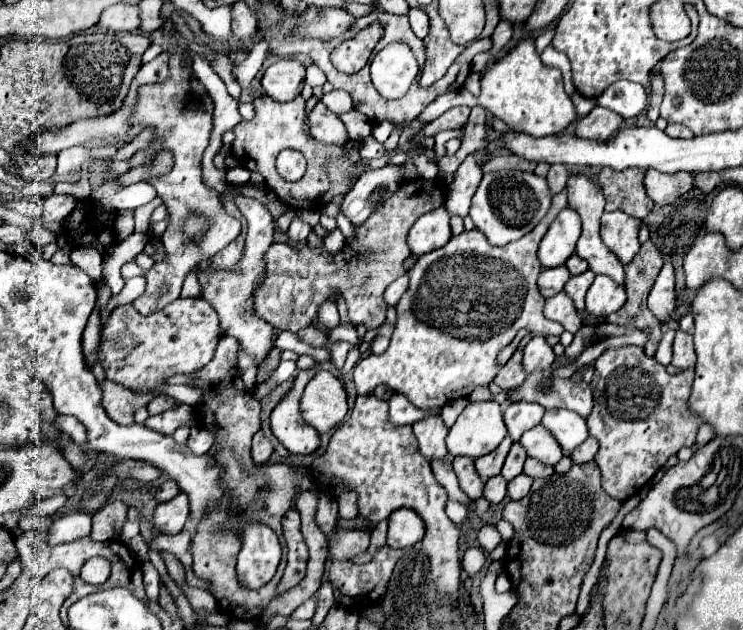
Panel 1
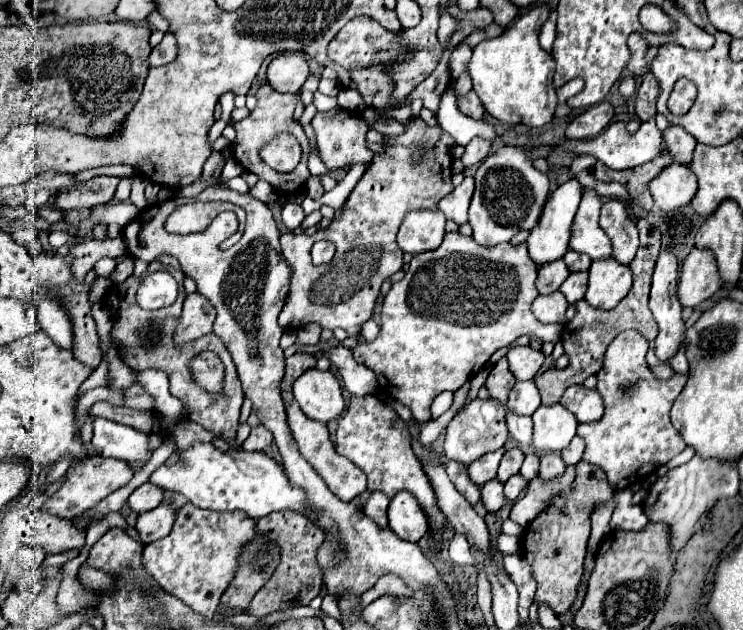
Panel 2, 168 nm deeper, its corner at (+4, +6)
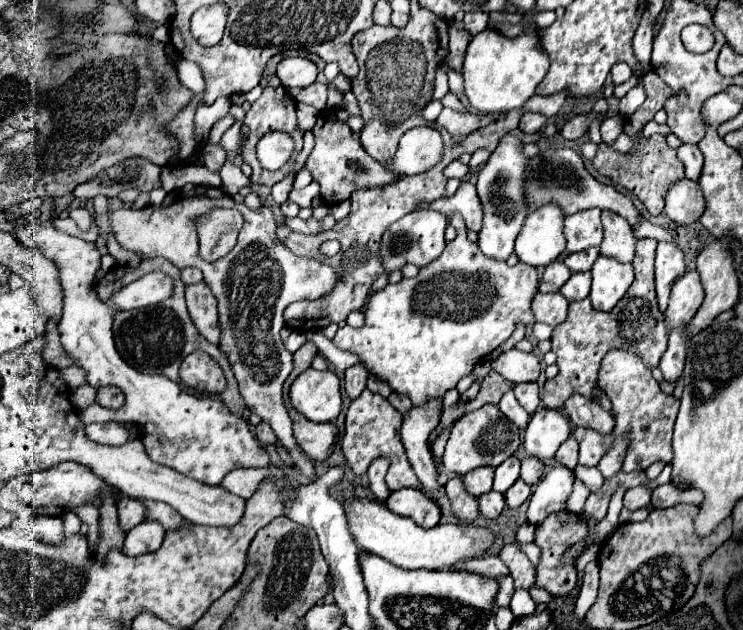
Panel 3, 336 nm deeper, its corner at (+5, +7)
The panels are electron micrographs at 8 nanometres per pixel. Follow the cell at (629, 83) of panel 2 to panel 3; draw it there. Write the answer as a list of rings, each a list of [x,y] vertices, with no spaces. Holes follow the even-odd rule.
[[[617,64],[615,68],[611,68],[611,76],[613,76],[615,84],[623,84],[633,76],[633,72],[631,72],[631,68],[627,64]]]

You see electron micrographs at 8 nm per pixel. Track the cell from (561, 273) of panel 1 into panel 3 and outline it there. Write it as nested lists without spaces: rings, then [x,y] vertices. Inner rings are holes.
[[[555,260],[551,262],[541,278],[541,286],[539,292],[559,292],[559,288],[569,280],[571,272],[569,268],[563,264],[563,260]]]

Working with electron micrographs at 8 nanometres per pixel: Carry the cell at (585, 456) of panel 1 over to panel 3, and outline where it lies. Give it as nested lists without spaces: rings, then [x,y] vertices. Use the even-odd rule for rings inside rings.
[[[569,436],[569,440],[563,442],[561,448],[557,450],[555,458],[557,458],[559,464],[567,466],[569,470],[575,470],[575,466],[577,466],[577,452],[579,452],[579,444],[577,444],[577,440],[573,436]]]

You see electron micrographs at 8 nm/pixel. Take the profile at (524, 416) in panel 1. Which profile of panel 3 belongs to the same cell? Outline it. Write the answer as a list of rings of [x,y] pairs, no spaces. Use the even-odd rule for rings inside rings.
[[[521,382],[513,388],[513,392],[525,412],[533,414],[539,408],[539,386],[535,382]]]

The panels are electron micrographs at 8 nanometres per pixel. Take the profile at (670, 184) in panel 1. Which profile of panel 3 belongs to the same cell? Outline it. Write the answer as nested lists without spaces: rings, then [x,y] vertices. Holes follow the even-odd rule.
[[[689,178],[671,184],[665,194],[665,214],[679,224],[697,222],[703,214],[703,194],[699,192],[699,184]]]

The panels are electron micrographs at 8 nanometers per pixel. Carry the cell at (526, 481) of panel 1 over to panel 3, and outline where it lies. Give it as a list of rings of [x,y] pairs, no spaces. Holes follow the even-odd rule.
[[[519,478],[519,480],[505,492],[505,502],[507,502],[509,508],[517,508],[517,506],[521,506],[521,504],[527,500],[529,494],[531,494],[531,488]]]

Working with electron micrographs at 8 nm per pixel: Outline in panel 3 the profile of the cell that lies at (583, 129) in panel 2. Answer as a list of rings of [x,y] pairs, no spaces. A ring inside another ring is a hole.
[[[591,110],[589,114],[577,114],[577,116],[569,118],[569,120],[563,124],[563,128],[561,128],[561,136],[563,136],[565,140],[577,140],[577,138],[585,136],[585,134],[589,132],[589,126],[591,126],[591,122],[593,122],[595,118],[597,118],[595,110]]]

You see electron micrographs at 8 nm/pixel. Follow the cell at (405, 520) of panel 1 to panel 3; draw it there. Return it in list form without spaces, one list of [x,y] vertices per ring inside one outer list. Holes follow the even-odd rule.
[[[403,488],[403,490],[391,492],[391,496],[387,498],[385,504],[393,514],[407,516],[407,518],[415,520],[415,524],[419,524],[421,528],[433,528],[441,518],[439,506],[421,490]]]

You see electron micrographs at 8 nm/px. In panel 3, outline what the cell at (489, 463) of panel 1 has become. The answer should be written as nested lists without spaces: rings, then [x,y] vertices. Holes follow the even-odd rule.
[[[481,466],[477,470],[467,472],[463,476],[467,492],[471,492],[473,496],[481,496],[481,494],[489,492],[493,486],[493,472],[495,472],[495,468],[491,468],[491,466]]]

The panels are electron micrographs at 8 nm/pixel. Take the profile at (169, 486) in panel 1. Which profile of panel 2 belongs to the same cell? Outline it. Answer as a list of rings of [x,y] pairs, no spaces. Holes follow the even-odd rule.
[[[144,483],[128,497],[128,507],[134,513],[144,513],[144,511],[150,511],[150,509],[156,509],[162,503],[162,497],[164,497],[164,493],[158,485]]]

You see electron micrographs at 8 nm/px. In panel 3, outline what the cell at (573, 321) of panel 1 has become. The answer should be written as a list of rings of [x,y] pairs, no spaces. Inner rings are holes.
[[[537,292],[533,298],[533,304],[531,304],[531,310],[533,310],[537,322],[557,326],[565,320],[567,306],[569,306],[569,302],[559,292],[553,292],[553,294]]]

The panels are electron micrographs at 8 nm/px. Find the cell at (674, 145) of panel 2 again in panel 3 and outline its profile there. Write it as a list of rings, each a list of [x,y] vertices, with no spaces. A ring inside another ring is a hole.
[[[681,144],[677,148],[677,156],[685,166],[685,176],[689,180],[697,180],[701,168],[703,168],[703,154],[701,154],[699,146],[697,144],[695,146],[693,144]]]

